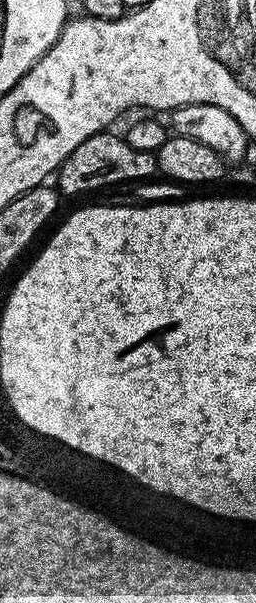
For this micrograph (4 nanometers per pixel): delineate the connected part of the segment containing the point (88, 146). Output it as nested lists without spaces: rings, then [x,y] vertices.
[[[106,129],[98,135],[87,137],[83,145],[75,145],[75,153],[68,155],[55,173],[55,187],[62,196],[81,195],[84,191],[97,191],[100,187],[113,187],[121,182],[136,185],[152,180],[158,174],[157,156],[154,152],[131,149],[129,142],[120,134],[112,135],[113,133]]]

